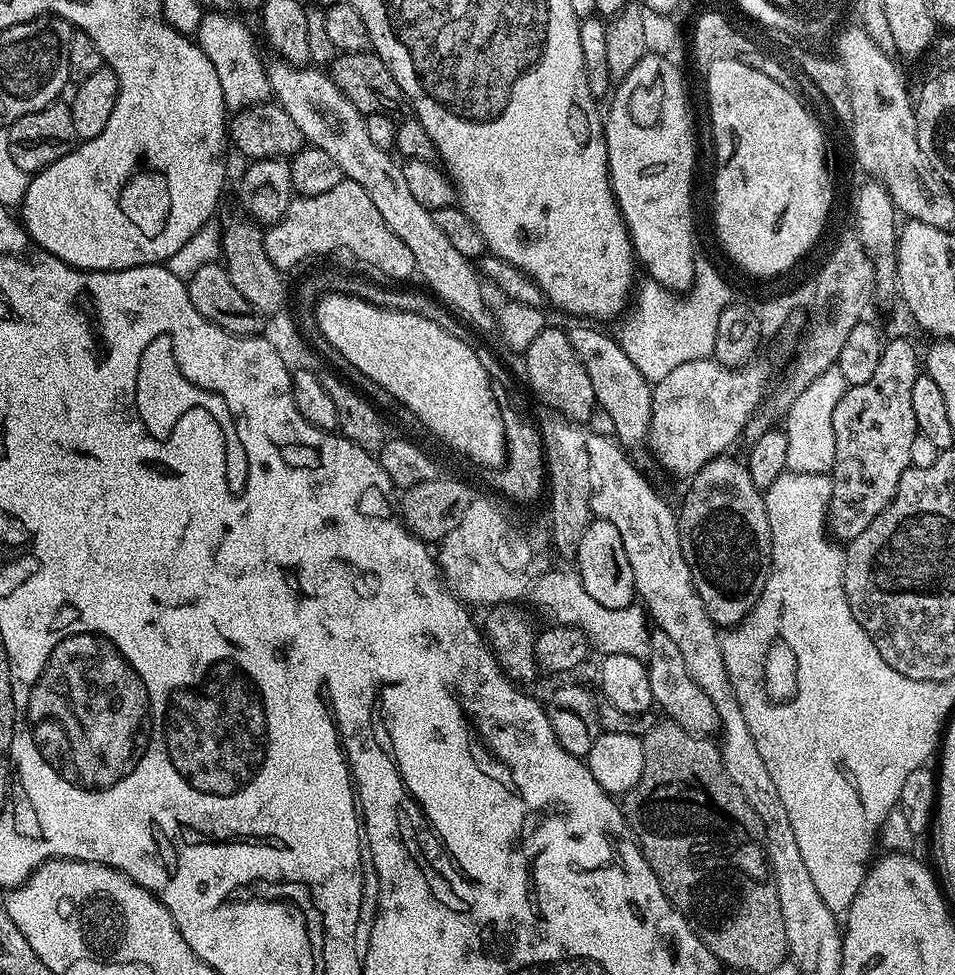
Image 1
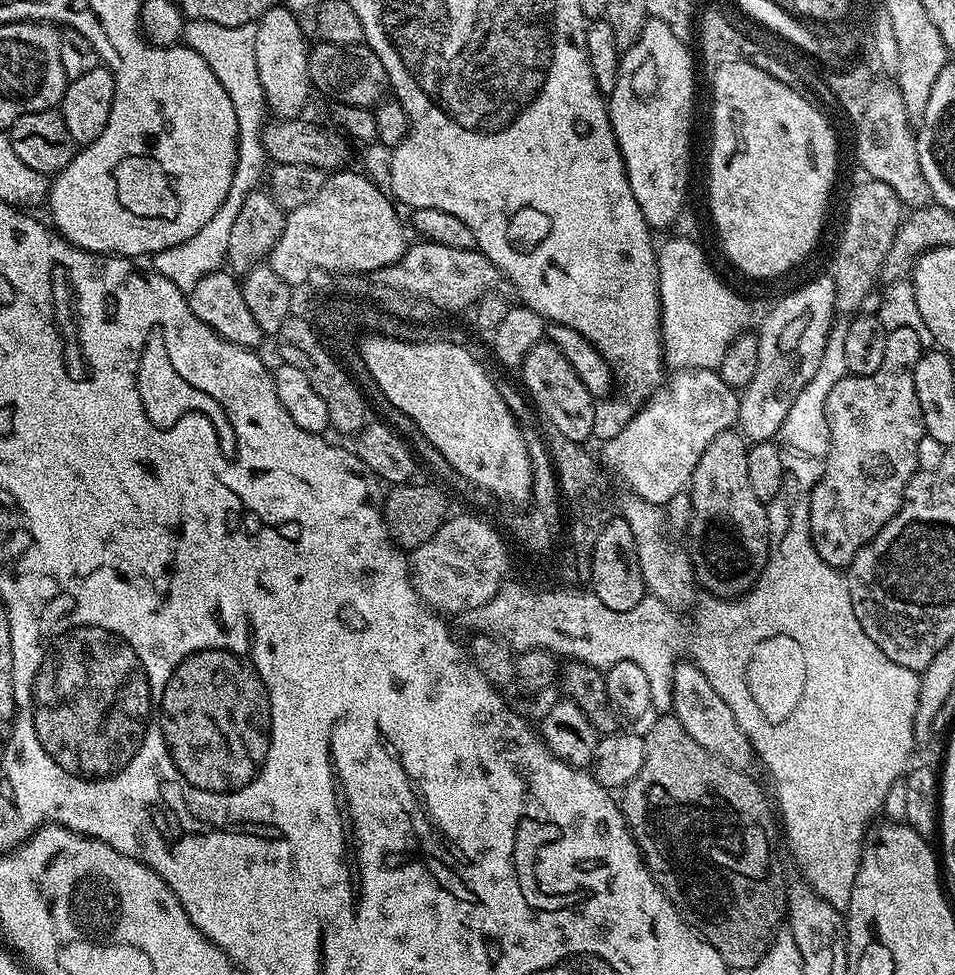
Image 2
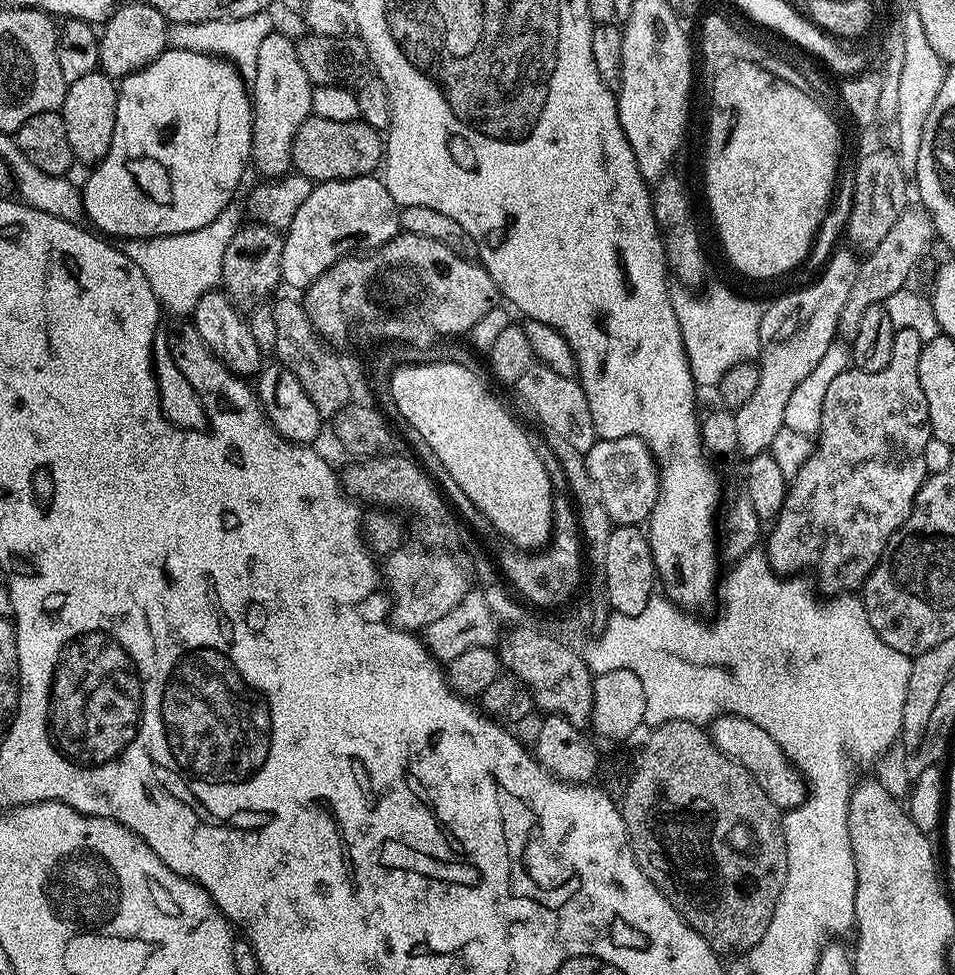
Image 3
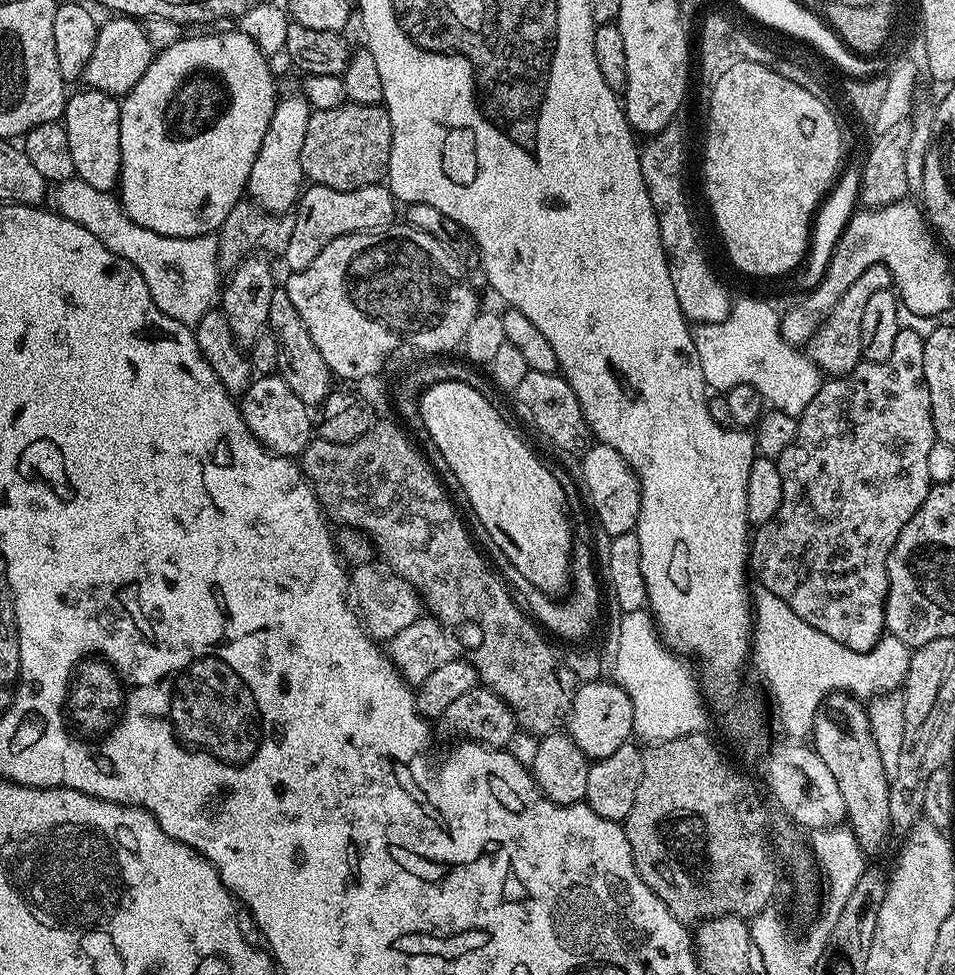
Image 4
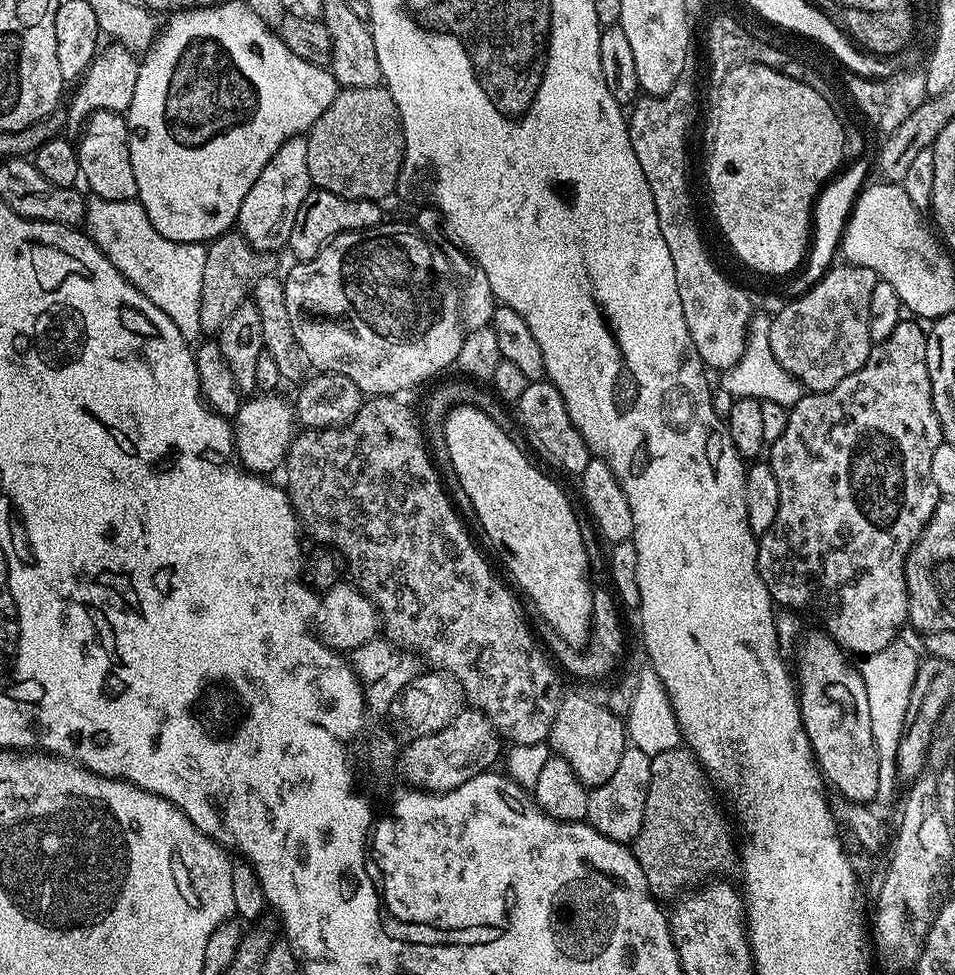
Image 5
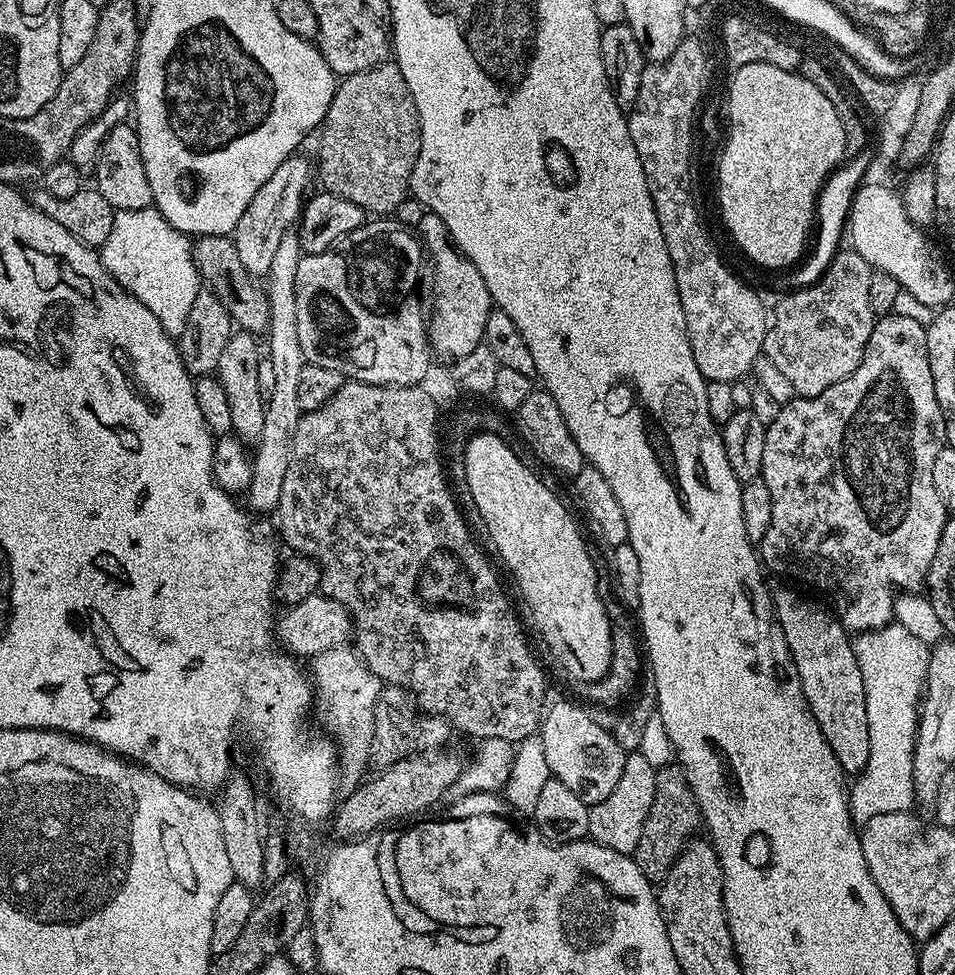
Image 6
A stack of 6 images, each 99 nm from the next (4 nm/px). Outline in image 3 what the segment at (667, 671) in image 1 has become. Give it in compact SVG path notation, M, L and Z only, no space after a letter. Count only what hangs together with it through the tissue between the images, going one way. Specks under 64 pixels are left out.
M721 714L711 721L710 735L718 750L722 750L732 760L737 760L745 770L766 790L771 800L777 801L781 809L796 808L804 801L806 784L799 771L793 768L788 760L788 755L762 730L762 726L754 726L741 716Z

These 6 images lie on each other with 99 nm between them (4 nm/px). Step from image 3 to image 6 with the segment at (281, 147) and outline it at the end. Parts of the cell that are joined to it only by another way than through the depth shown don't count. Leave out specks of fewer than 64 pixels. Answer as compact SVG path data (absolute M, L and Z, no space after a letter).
M294 154L270 174L262 190L250 198L250 206L238 218L238 226L232 231L232 241L236 244L238 258L242 258L242 266L254 278L267 277L274 253L282 242L297 225L306 202L304 191L308 188L308 175L313 175L314 168L308 165L308 160L301 154Z

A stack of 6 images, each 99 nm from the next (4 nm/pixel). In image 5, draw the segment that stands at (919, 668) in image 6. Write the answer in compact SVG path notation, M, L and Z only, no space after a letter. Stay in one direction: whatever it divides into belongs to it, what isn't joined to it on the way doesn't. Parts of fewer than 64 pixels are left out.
M897 642L870 654L859 661L862 682L866 682L866 698L870 702L870 730L874 734L874 746L878 750L878 794L876 800L888 800L896 792L898 779L896 759L899 754L899 739L902 738L903 723L910 703L910 692L914 687L915 675L922 659L921 653L908 644Z

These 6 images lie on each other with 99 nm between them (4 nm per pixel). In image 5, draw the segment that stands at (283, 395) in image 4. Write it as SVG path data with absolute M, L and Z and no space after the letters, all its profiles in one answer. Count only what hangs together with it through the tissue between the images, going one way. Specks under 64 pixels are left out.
M252 394L241 403L238 414L231 417L232 437L236 458L241 468L257 474L272 474L276 467L285 463L292 438L298 431L294 408L280 394Z

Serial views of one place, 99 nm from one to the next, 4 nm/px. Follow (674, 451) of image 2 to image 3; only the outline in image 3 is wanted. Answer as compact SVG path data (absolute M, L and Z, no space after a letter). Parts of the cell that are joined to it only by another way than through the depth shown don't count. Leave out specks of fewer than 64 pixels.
M623 436L622 438L610 438L609 440L597 439L594 446L586 453L586 466L589 468L590 477L598 484L599 493L602 494L602 503L606 506L606 513L613 525L635 524L643 525L648 515L654 510L654 502L658 498L660 489L660 470L652 451L648 449L648 443L636 436Z

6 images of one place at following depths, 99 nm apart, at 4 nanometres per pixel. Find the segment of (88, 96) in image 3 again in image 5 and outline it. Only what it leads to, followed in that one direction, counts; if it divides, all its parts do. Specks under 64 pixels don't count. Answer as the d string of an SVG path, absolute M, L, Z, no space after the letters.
M105 108L94 113L78 137L76 153L80 163L80 175L83 183L88 183L87 191L92 196L106 198L110 202L136 199L138 182L134 182L134 166L130 166L128 121L121 113Z

